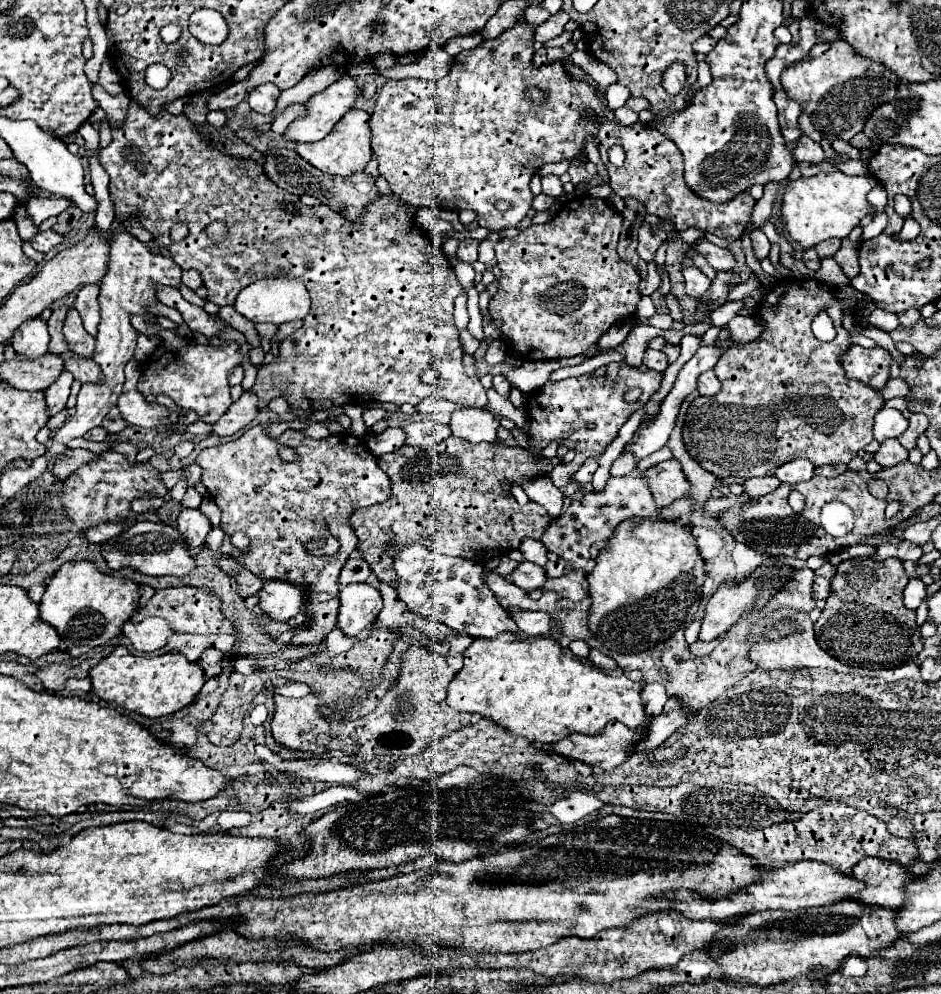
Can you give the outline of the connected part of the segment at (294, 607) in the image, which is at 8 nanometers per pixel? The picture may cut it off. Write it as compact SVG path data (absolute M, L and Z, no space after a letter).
M269 580L259 592L259 606L273 620L289 620L307 608L307 588L287 580Z

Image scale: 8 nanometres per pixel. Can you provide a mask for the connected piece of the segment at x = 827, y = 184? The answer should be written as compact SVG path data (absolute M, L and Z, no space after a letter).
M839 170L819 172L811 178L797 178L787 182L783 196L783 220L795 242L803 248L813 248L817 242L829 238L847 238L849 232L869 214L867 194L873 190L871 176L847 176Z

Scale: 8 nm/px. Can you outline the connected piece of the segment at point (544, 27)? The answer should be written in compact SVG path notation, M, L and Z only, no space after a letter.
M563 10L561 12L557 12L555 16L551 16L547 22L543 22L541 26L537 26L537 40L539 42L547 42L547 40L551 40L551 38L555 38L555 36L559 36L563 32L563 26L569 22L569 18L567 18L567 14L563 14Z

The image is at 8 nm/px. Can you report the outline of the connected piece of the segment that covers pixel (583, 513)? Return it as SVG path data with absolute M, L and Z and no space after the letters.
M635 468L627 476L613 476L609 478L605 490L601 492L585 492L583 498L573 500L571 505L543 534L541 542L549 552L555 552L559 558L567 560L573 570L585 568L589 562L589 548L597 540L607 540L615 526L625 518L639 516L639 518L655 518L657 516L655 498L651 498L651 490L645 478L645 470Z

